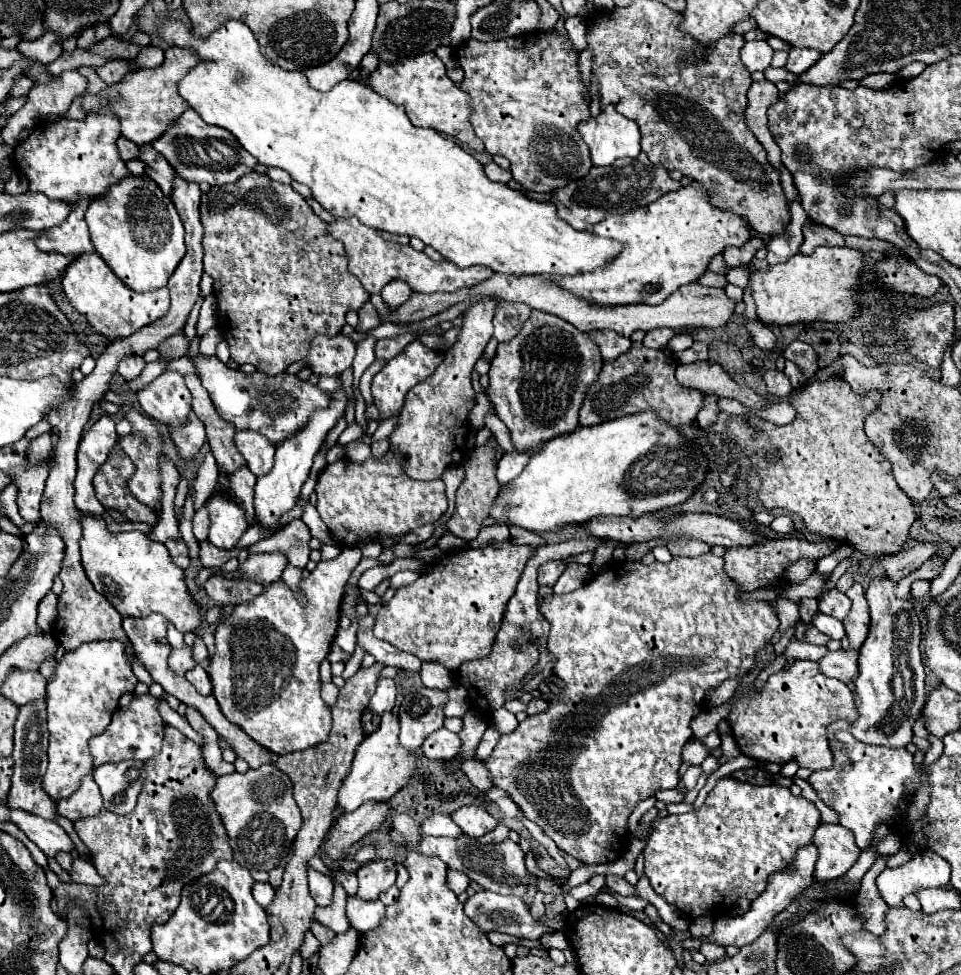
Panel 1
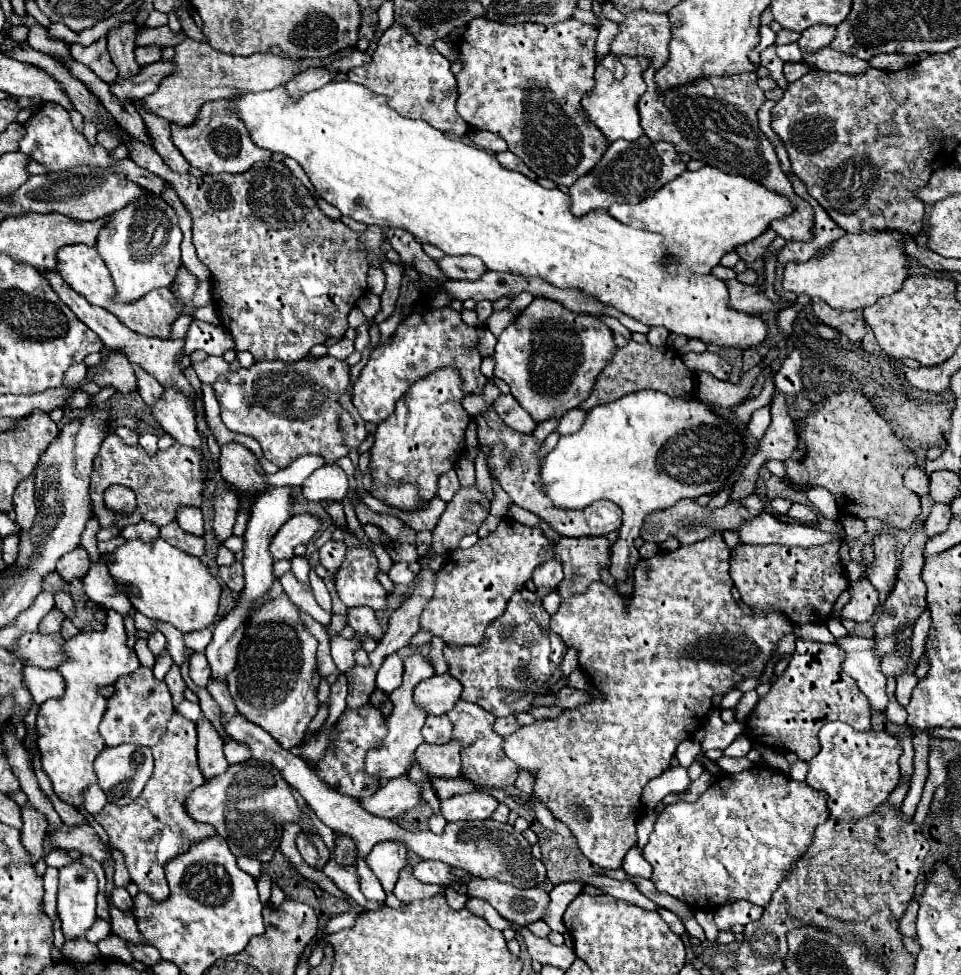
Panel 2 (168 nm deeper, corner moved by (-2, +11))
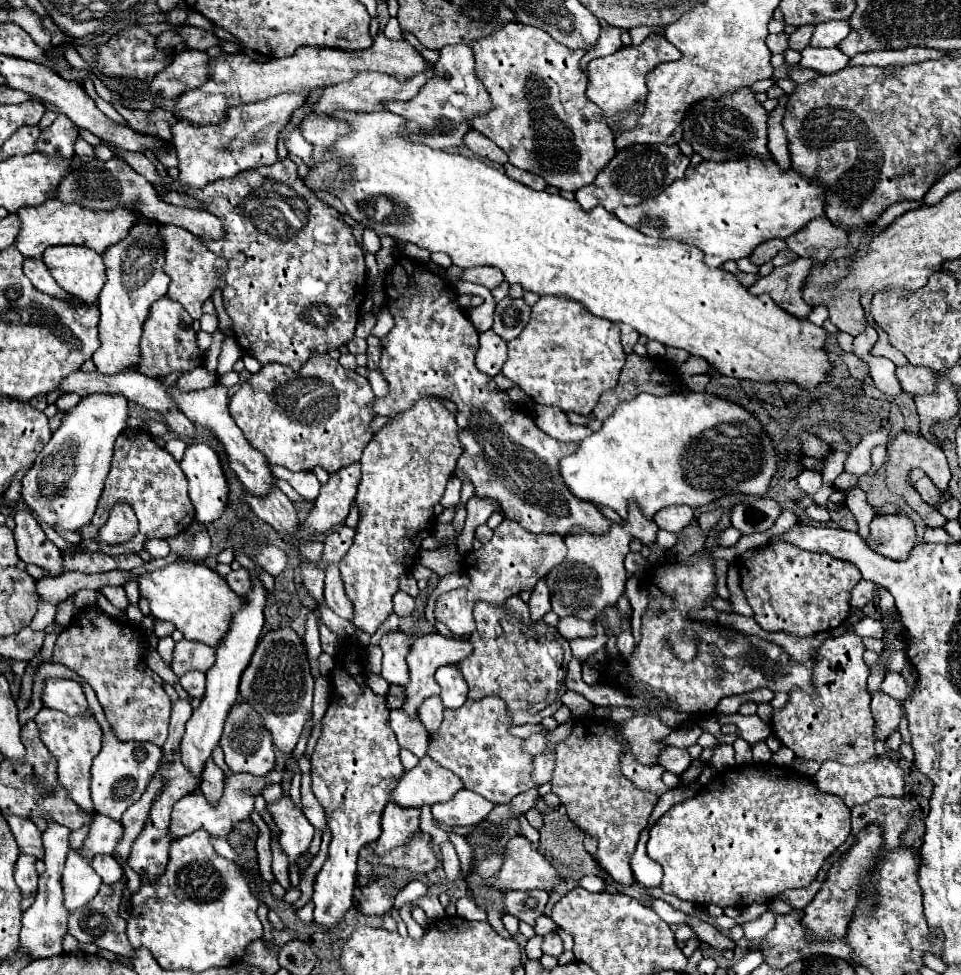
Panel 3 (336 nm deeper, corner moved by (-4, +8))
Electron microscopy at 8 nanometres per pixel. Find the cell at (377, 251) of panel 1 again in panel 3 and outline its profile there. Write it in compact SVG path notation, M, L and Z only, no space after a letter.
M472 267L472 269L464 269L460 277L464 281L478 283L478 285L484 285L488 289L494 289L494 287L498 287L504 281L502 271L498 271L496 267Z

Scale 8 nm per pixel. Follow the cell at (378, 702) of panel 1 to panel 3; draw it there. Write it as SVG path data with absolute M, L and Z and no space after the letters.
M392 631L392 633L382 637L380 649L384 651L384 657L382 657L382 677L390 685L406 685L408 683L406 655L410 651L408 637L402 631Z

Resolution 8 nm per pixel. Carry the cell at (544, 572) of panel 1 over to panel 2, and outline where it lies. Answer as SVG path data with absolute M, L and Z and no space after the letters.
M554 558L548 560L548 562L544 562L542 566L538 566L534 570L534 578L532 578L534 584L536 584L536 596L538 596L538 600L542 600L548 592L556 590L556 586L560 584L562 578L564 578L562 568L560 568L560 564Z

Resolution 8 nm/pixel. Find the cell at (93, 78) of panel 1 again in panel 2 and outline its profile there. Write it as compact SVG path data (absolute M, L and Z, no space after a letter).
M100 38L98 42L94 42L86 48L80 46L80 44L74 44L74 46L70 46L70 54L72 54L74 60L88 66L106 84L116 82L118 72L116 72L116 66L112 64L112 60L110 60L108 50L106 50L106 38Z

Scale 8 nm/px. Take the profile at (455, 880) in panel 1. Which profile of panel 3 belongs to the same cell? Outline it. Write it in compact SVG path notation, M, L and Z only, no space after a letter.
M382 877L382 879L376 879L368 887L356 887L354 905L358 911L366 915L382 915L394 907L394 899L400 891L402 887L390 883L388 877Z

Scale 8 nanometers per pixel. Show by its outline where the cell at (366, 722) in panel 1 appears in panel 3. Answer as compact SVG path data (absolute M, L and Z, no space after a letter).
M392 685L388 689L388 695L386 695L386 705L390 709L400 709L402 703L404 703L404 689L398 687L398 685Z

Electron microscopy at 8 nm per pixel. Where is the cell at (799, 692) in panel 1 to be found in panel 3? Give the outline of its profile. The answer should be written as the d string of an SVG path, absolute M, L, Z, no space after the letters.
M846 633L822 643L818 657L812 663L812 687L816 695L794 689L786 705L772 713L770 727L782 745L790 747L796 757L822 763L824 759L840 759L846 765L862 763L876 755L874 749L874 719L870 711L870 693L866 679L868 665L862 659L864 645L858 635Z

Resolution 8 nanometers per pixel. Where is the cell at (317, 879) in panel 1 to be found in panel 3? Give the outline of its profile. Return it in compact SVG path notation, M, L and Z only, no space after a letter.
M284 795L278 803L268 805L268 811L272 813L278 829L280 829L280 847L288 855L288 859L294 863L298 857L302 857L314 837L314 827L304 817L300 809L294 807L288 795Z

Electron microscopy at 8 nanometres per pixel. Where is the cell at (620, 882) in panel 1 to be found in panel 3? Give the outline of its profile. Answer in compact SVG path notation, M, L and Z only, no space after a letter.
M686 915L686 923L694 929L694 933L700 937L700 941L716 947L716 949L734 949L734 941L728 939L726 935L722 935L720 931L716 931L712 925L704 923L702 919L694 917L694 915Z

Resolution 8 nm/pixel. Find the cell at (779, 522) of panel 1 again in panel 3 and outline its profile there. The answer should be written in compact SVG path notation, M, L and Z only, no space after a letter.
M810 505L810 507L804 511L804 515L806 515L810 521L814 521L814 523L828 523L828 521L830 521L828 511L826 511L824 507L820 507L820 505Z

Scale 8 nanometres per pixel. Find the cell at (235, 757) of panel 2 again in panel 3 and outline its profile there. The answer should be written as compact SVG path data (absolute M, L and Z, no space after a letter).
M236 703L226 719L224 725L224 733L220 739L222 751L226 755L226 765L230 767L230 771L234 773L252 773L252 775L266 775L268 771L274 769L274 745L272 745L272 737L266 731L262 719L258 717L258 713L254 713L250 709L248 703Z

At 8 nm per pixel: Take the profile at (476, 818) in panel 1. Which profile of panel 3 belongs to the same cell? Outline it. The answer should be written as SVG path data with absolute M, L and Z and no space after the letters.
M462 789L450 801L432 805L432 815L438 823L460 827L460 825L476 825L478 821L486 819L492 809L494 803L490 803L488 799L480 797L474 791Z

